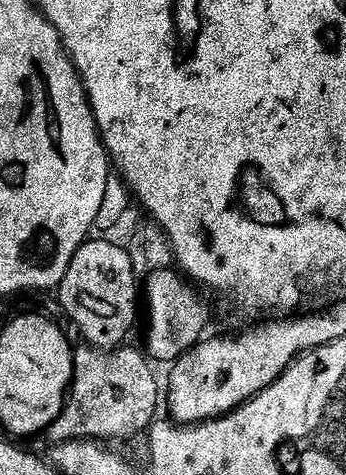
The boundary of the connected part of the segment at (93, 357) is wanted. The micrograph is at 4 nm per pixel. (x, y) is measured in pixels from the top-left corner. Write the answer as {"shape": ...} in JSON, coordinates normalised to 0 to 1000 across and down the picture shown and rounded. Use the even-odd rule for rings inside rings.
{"shape":[[[251,722],[231,726],[225,737],[225,794],[220,794],[220,819],[208,832],[208,853],[197,861],[197,874],[156,899],[150,916],[168,920],[168,937],[185,937],[197,928],[283,928],[292,933],[335,933],[324,928],[370,928],[402,912],[425,914],[454,884],[451,859],[468,853],[468,811],[451,804],[451,785],[436,777],[431,754],[413,741],[393,735],[350,731],[321,739],[275,733]],[[214,891],[231,891],[231,914],[202,916],[185,907],[185,895],[202,899]]]}

